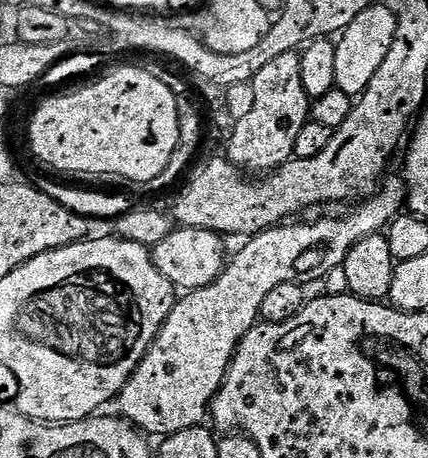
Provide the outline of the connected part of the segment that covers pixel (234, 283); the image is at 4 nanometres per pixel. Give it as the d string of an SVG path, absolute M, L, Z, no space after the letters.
M388 176L374 195L360 200L352 213L344 217L323 217L308 225L284 223L242 242L243 250L223 266L223 273L213 283L200 289L184 292L175 302L171 314L165 319L156 335L151 350L141 359L133 375L125 383L117 398L118 412L144 434L156 433L159 439L172 437L177 431L203 425L209 417L209 406L218 395L227 374L227 368L235 357L235 348L245 339L247 332L260 320L262 304L269 293L281 283L308 283L319 281L343 264L345 255L361 239L374 233L383 233L398 217L407 200L407 185L404 178Z

